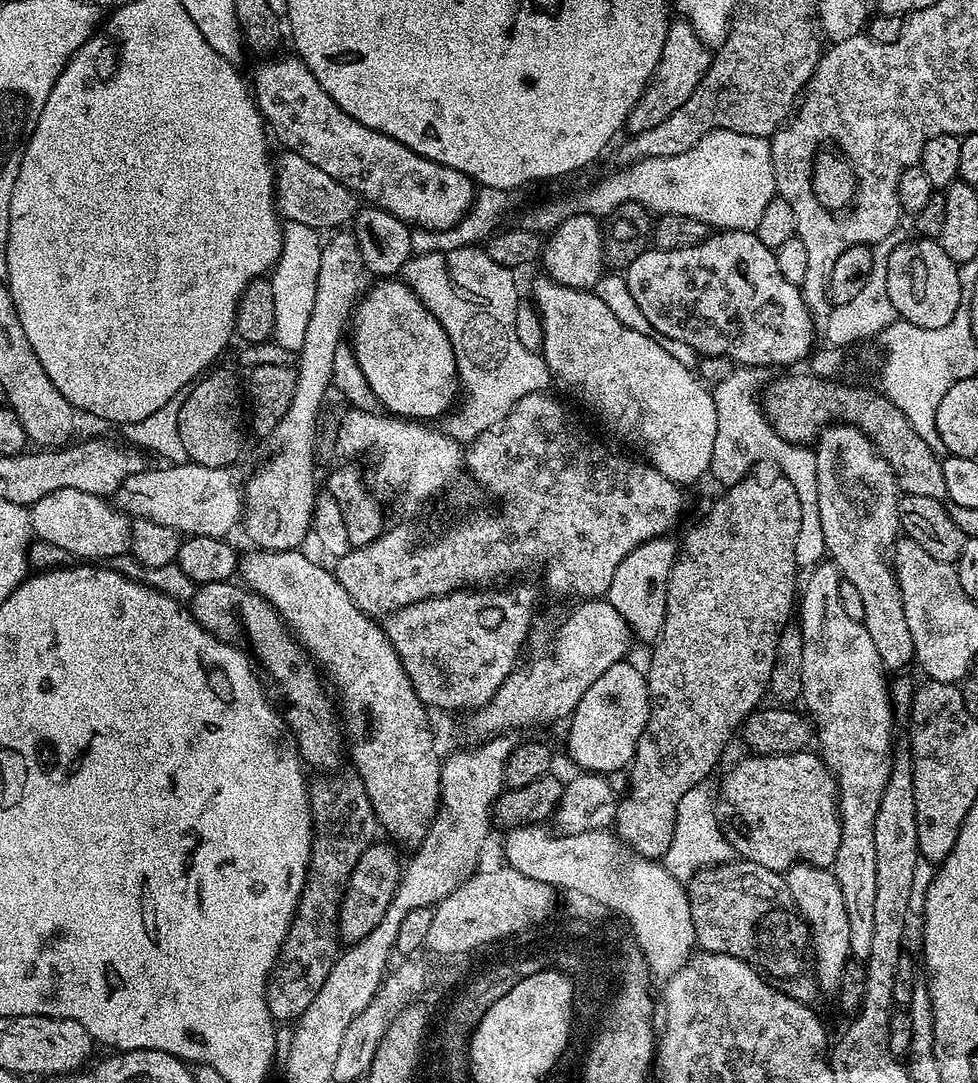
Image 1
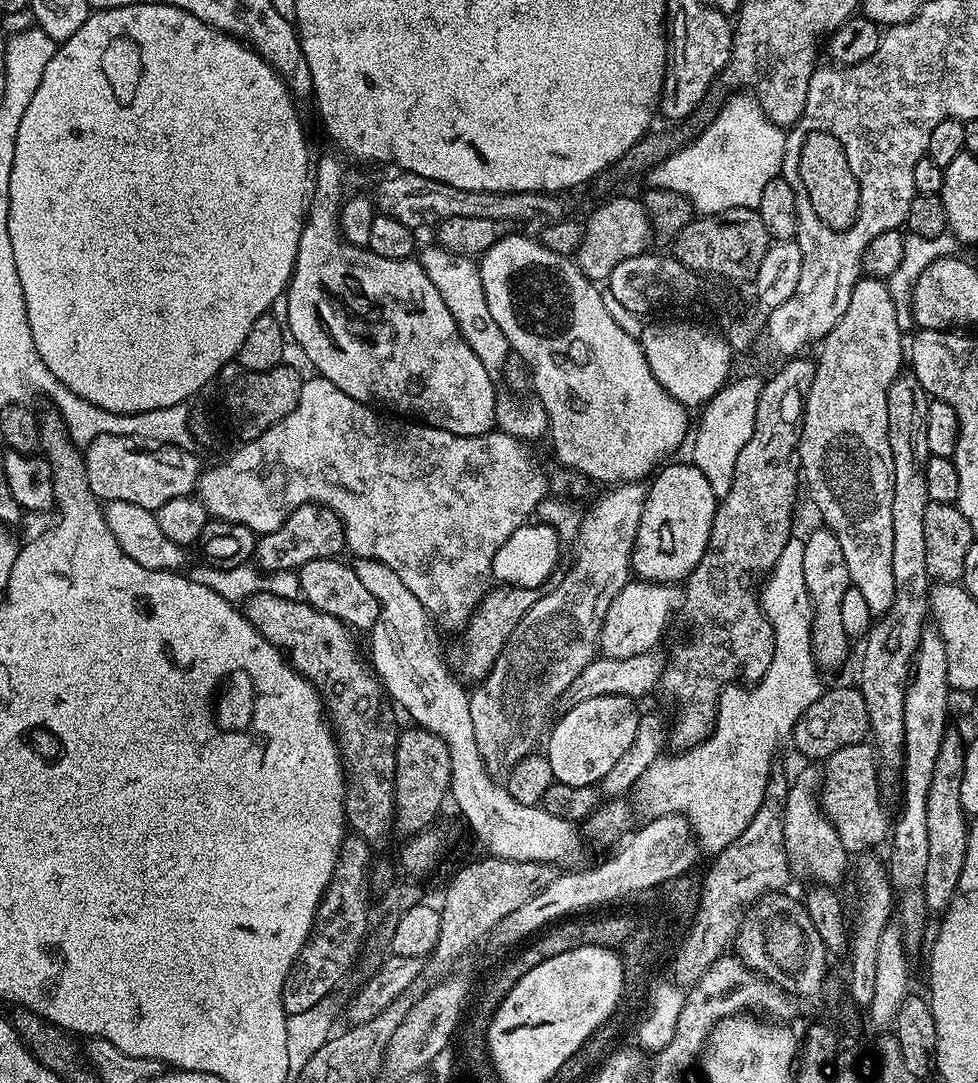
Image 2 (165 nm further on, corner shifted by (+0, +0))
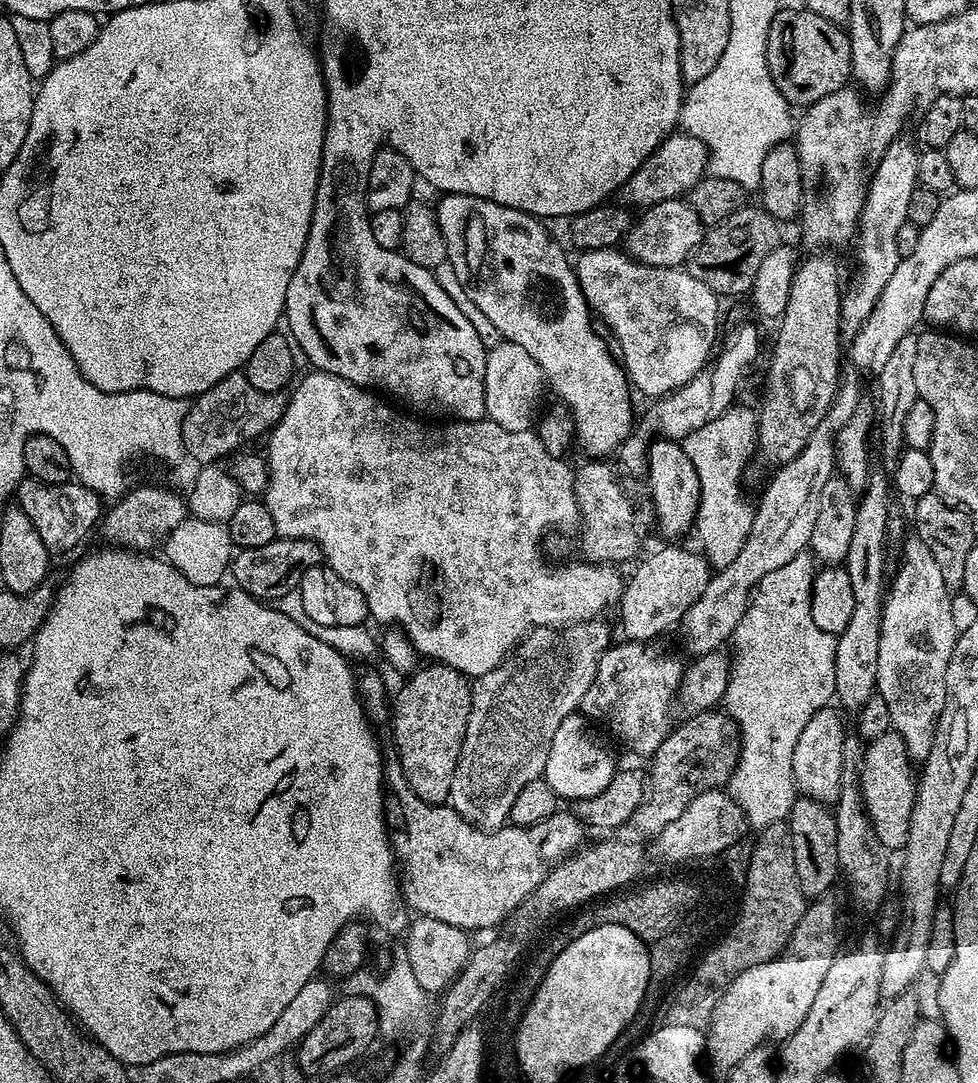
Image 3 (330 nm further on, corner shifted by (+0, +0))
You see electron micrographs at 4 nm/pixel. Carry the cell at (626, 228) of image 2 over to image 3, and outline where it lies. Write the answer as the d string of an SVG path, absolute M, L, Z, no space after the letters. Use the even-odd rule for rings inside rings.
M687 199L667 200L661 204L655 204L653 208L643 209L635 217L634 223L626 237L626 251L633 260L646 266L655 268L678 268L692 255L692 251L698 246L698 242L703 238L706 225L698 218L698 214L688 205Z

